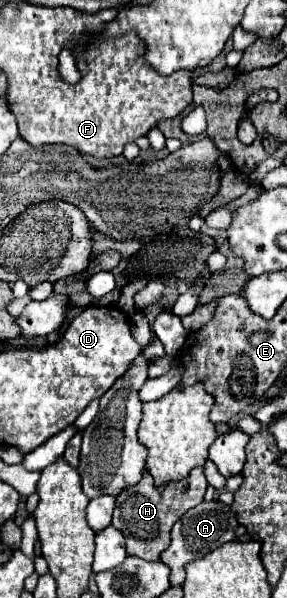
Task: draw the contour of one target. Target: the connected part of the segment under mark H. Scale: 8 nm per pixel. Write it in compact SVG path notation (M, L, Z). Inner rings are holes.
M194 468L184 480L176 484L168 484L168 488L156 488L152 484L152 476L148 472L142 472L140 484L134 488L126 488L116 498L114 508L114 520L112 526L120 530L126 538L126 552L130 556L138 556L142 560L160 560L160 554L170 544L170 530L172 526L194 506L198 506L204 500L204 492L208 488L208 482L204 478L202 468Z

